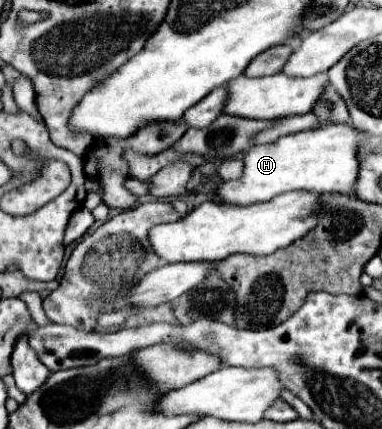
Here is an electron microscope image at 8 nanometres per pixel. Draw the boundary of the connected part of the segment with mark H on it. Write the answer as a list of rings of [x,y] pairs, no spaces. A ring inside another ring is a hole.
[[[323,125],[319,129],[309,131],[297,131],[285,137],[279,137],[275,143],[269,145],[253,145],[243,155],[243,173],[237,179],[231,181],[217,181],[215,193],[223,203],[229,205],[251,205],[255,201],[269,201],[271,197],[295,191],[295,189],[307,189],[311,193],[349,193],[353,195],[353,183],[357,179],[357,143],[359,143],[359,131],[347,127],[347,125]]]

